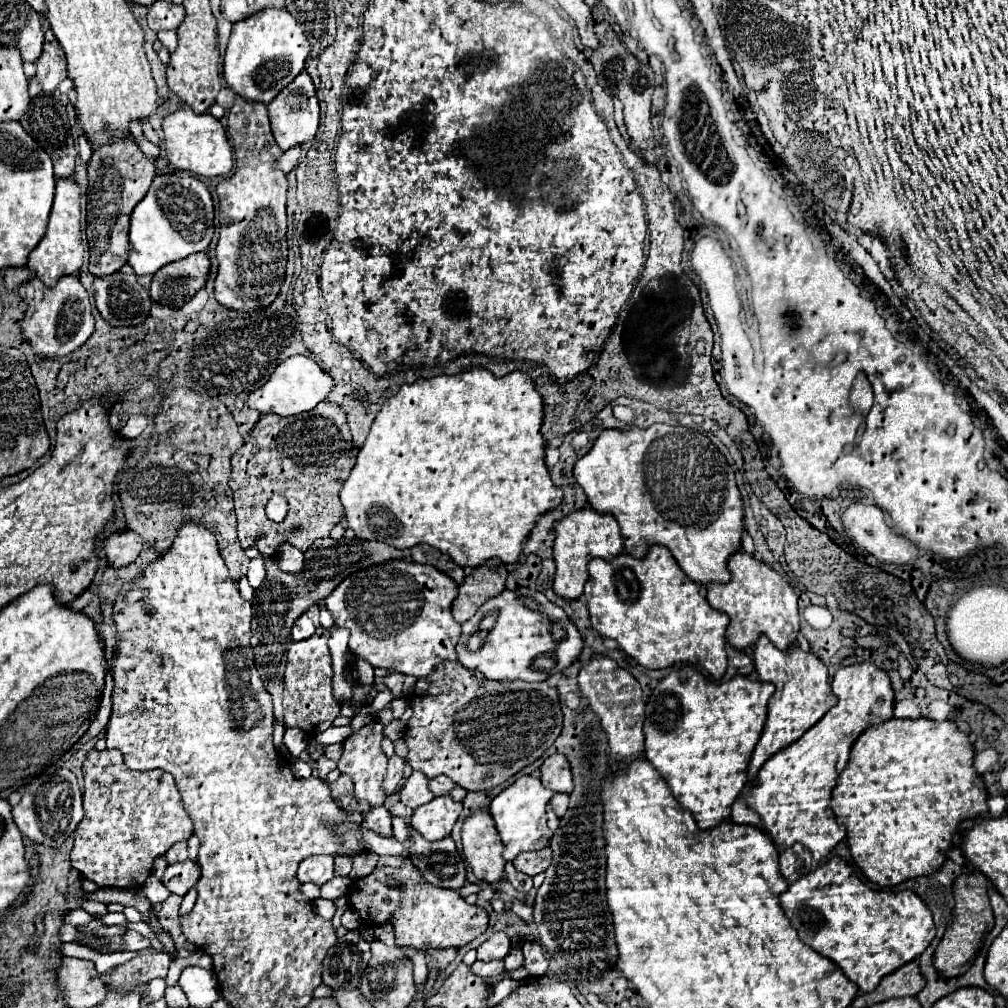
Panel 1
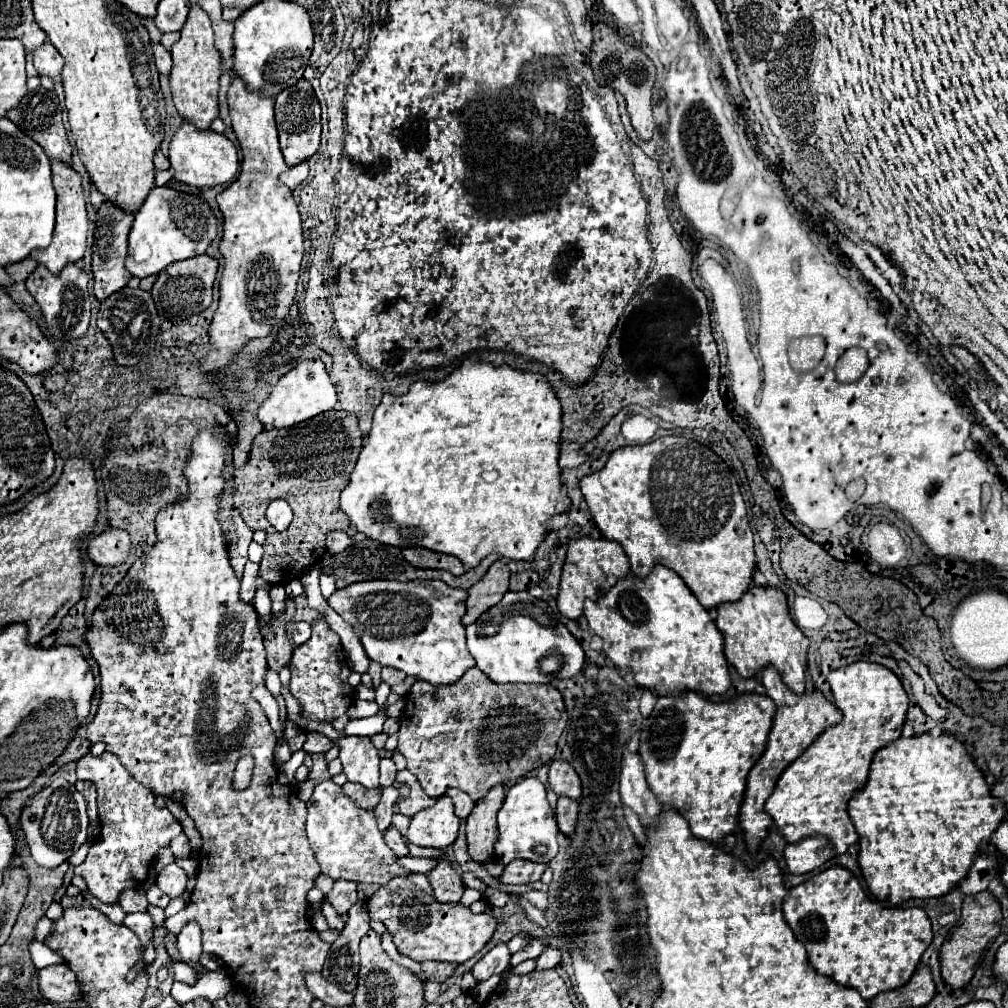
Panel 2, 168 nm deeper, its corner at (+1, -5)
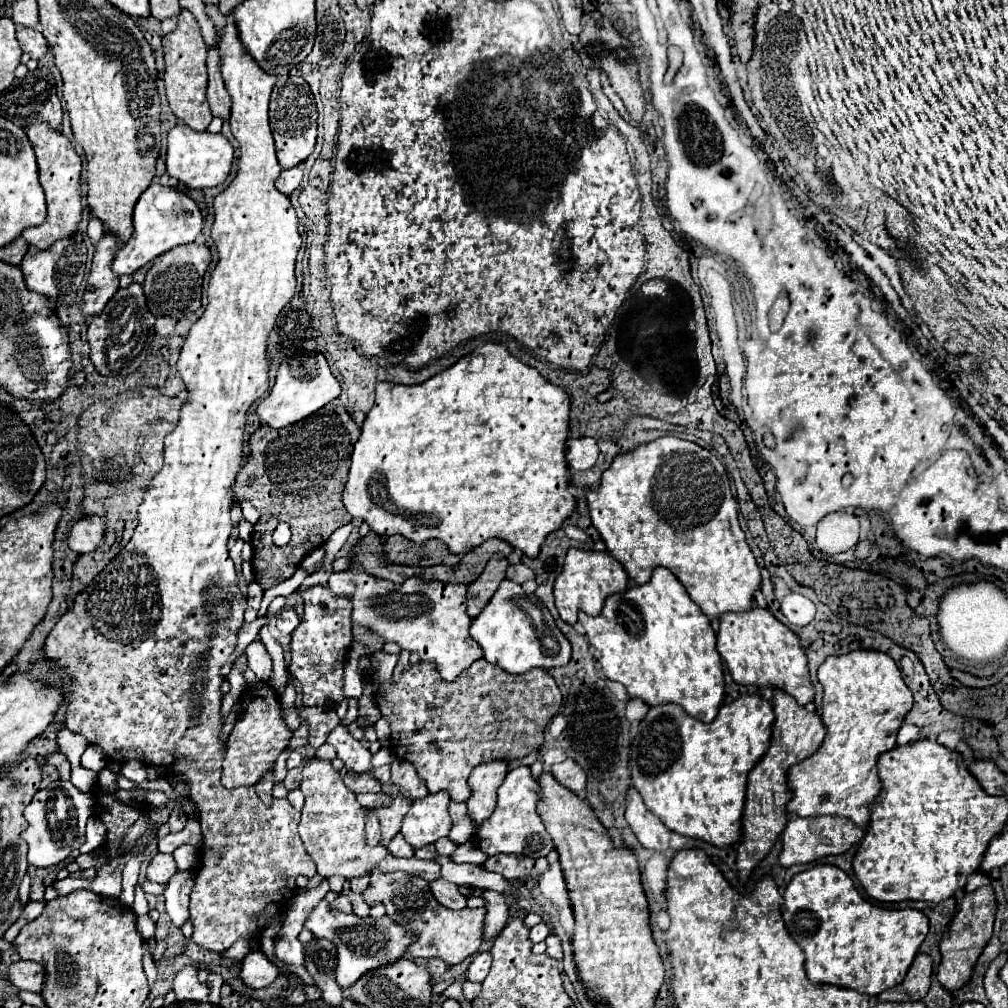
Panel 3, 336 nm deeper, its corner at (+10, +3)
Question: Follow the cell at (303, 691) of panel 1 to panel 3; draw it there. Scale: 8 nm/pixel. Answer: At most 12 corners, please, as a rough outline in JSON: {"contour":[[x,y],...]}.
{"contour":[[302,593],[288,673],[308,707],[336,707],[352,601]]}

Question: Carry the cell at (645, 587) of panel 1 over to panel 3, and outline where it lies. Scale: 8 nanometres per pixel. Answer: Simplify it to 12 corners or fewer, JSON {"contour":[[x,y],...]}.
{"contour":[[664,567],[580,613],[610,681],[712,723],[710,619]]}

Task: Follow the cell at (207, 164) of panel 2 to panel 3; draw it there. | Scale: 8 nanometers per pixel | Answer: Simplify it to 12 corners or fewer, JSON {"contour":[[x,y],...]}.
{"contour":[[178,123],[166,169],[190,189],[216,187],[232,171],[224,135]]}

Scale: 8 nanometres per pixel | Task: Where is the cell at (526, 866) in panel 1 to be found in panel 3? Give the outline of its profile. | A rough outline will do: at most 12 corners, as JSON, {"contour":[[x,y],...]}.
{"contour":[[488,857],[482,867],[510,881],[526,879],[534,859]]}

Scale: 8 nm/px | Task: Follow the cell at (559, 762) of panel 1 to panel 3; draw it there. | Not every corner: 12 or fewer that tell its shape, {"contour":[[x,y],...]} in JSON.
{"contour":[[566,759],[550,771],[558,783],[574,793],[584,791],[586,773]]}

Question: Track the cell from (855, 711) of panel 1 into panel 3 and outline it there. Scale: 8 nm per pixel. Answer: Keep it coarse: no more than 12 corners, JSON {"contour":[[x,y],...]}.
{"contour":[[882,651],[828,657],[790,815],[870,819],[914,697]]}

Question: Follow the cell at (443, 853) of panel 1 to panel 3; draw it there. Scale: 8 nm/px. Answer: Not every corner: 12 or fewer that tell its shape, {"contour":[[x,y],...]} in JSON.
{"contour":[[436,879],[430,889],[440,905],[464,909],[466,897],[454,883]]}

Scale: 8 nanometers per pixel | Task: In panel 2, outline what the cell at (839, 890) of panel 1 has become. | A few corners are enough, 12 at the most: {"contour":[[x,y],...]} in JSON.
{"contour":[[833,865],[783,915],[817,973],[867,1001],[933,941],[923,909],[883,907]]}

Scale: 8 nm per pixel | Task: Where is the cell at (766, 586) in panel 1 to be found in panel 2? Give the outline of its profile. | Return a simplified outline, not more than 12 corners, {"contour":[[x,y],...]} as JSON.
{"contour":[[751,585],[717,607],[741,677],[775,665],[805,691],[809,639],[781,587]]}

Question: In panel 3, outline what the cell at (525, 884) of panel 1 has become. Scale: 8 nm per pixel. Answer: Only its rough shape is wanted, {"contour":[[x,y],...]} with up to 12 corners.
{"contour":[[460,845],[450,855],[454,863],[482,865],[488,857],[476,845]]}

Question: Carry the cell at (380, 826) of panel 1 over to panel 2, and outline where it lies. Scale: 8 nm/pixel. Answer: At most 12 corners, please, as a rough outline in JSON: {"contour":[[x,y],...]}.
{"contour":[[391,825],[383,831],[383,839],[389,849],[403,857],[407,845],[401,833]]}

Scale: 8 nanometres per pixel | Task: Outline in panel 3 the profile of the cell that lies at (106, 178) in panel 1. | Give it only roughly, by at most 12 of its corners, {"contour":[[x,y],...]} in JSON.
{"contour":[[104,235],[96,245],[82,315],[94,317],[118,289],[112,261],[118,239]]}

